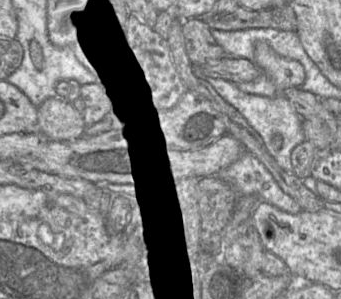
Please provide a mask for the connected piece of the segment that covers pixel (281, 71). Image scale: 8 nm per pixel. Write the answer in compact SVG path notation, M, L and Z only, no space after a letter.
M264 41L256 43L254 63L271 79L279 92L291 87L301 87L305 82L303 65L280 56Z

